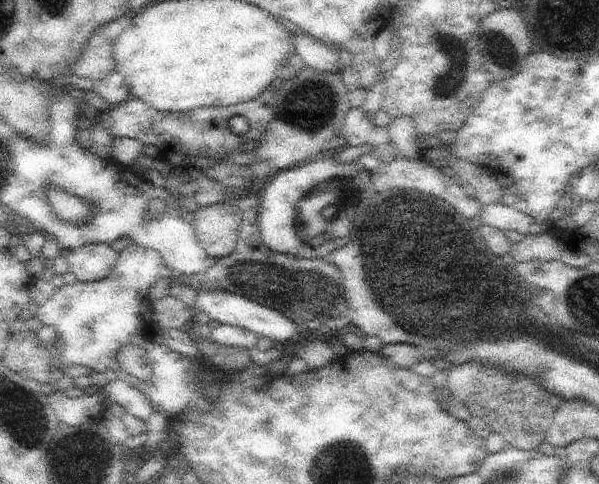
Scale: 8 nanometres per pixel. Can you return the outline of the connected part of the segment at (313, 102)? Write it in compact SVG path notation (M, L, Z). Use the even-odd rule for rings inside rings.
M305 66L291 79L277 83L277 105L267 131L260 137L261 144L253 151L256 161L247 167L253 172L258 190L281 170L288 170L315 158L346 149L342 125L352 105L350 89L345 85L342 72L322 72Z

